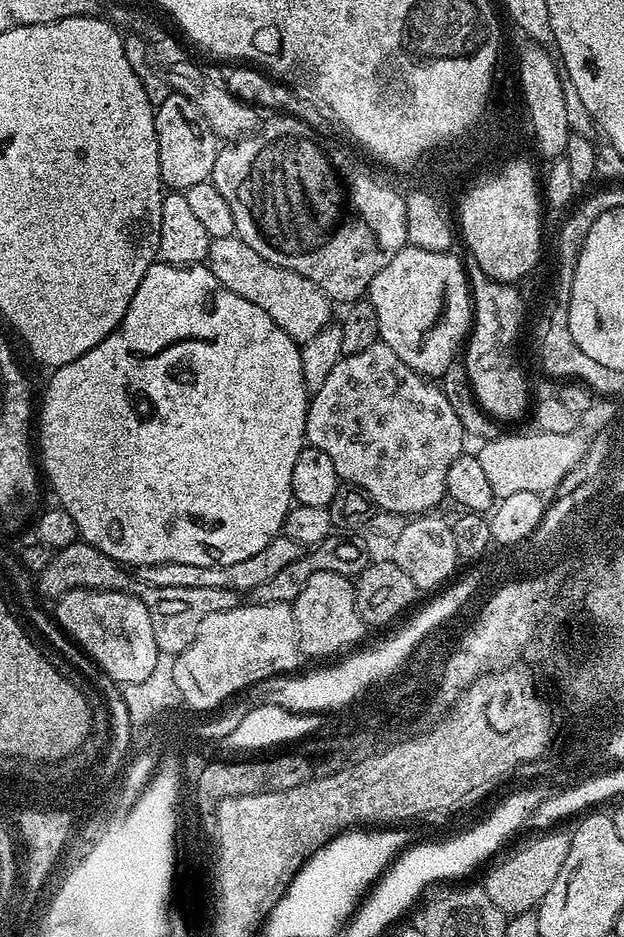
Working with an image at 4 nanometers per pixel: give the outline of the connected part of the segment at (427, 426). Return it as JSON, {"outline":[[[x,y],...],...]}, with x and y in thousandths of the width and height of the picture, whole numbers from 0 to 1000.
{"outline":[[[607,365],[587,369],[587,374],[574,378],[550,379],[535,391],[535,395],[524,400],[522,408],[518,408],[506,418],[498,419],[487,463],[498,477],[516,480],[516,485],[529,488],[529,493],[535,493],[535,502],[542,502],[545,511],[553,518],[575,521],[607,545],[611,542],[615,546],[630,546],[635,551],[647,551],[646,553],[665,553],[704,543],[699,541],[704,540],[705,533],[710,535],[715,529],[715,506],[721,504],[721,497],[745,481],[744,469],[747,469],[740,450],[734,442],[728,442],[728,433],[721,433],[721,425],[708,420],[704,409],[697,404],[673,400],[657,391],[651,391],[651,386],[644,386],[644,382],[638,382],[638,378],[625,374],[625,369]]]}

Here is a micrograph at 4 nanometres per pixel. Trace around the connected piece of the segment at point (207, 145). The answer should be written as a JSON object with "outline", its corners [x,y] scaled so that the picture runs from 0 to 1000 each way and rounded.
{"outline":[[[271,97],[266,109],[248,112],[250,142],[253,143],[253,173],[256,174],[256,192],[264,202],[300,203],[304,199],[317,199],[317,194],[335,191],[343,181],[343,173],[349,169],[353,158],[349,157],[349,146],[343,139],[337,139],[337,130],[324,122],[304,105],[298,105],[290,98]]]}

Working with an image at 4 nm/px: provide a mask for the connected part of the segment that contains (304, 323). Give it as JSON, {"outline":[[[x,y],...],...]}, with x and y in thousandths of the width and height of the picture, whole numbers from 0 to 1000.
{"outline":[[[373,250],[362,254],[340,254],[330,285],[375,314],[420,327],[465,361],[476,365],[489,365],[503,361],[519,349],[529,346],[534,340],[534,321],[497,297],[484,297],[484,292],[471,292],[471,288],[458,288],[452,284],[439,284],[439,280],[426,280],[420,271],[401,267],[394,258],[388,258],[383,252]]]}

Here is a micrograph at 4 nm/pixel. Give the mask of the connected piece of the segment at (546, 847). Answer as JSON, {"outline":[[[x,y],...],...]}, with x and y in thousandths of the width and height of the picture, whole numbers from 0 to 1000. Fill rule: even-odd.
{"outline":[[[865,886],[853,890],[859,892],[846,892],[841,896],[829,895],[780,923],[782,932],[776,935],[772,947],[785,963],[798,967],[798,971],[816,979],[851,974],[869,963],[869,958],[875,958],[875,950],[888,946],[888,937],[894,937],[894,928],[901,928],[901,920],[907,920],[907,910],[913,907],[917,898],[909,887],[894,887],[897,886]]]}

